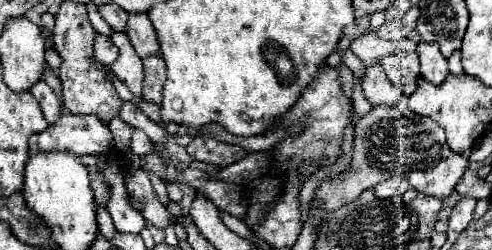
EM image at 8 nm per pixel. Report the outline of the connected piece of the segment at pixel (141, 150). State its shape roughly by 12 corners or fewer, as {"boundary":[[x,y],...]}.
{"boundary":[[134,128],[130,148],[142,156],[154,153],[154,146],[142,130]]}

